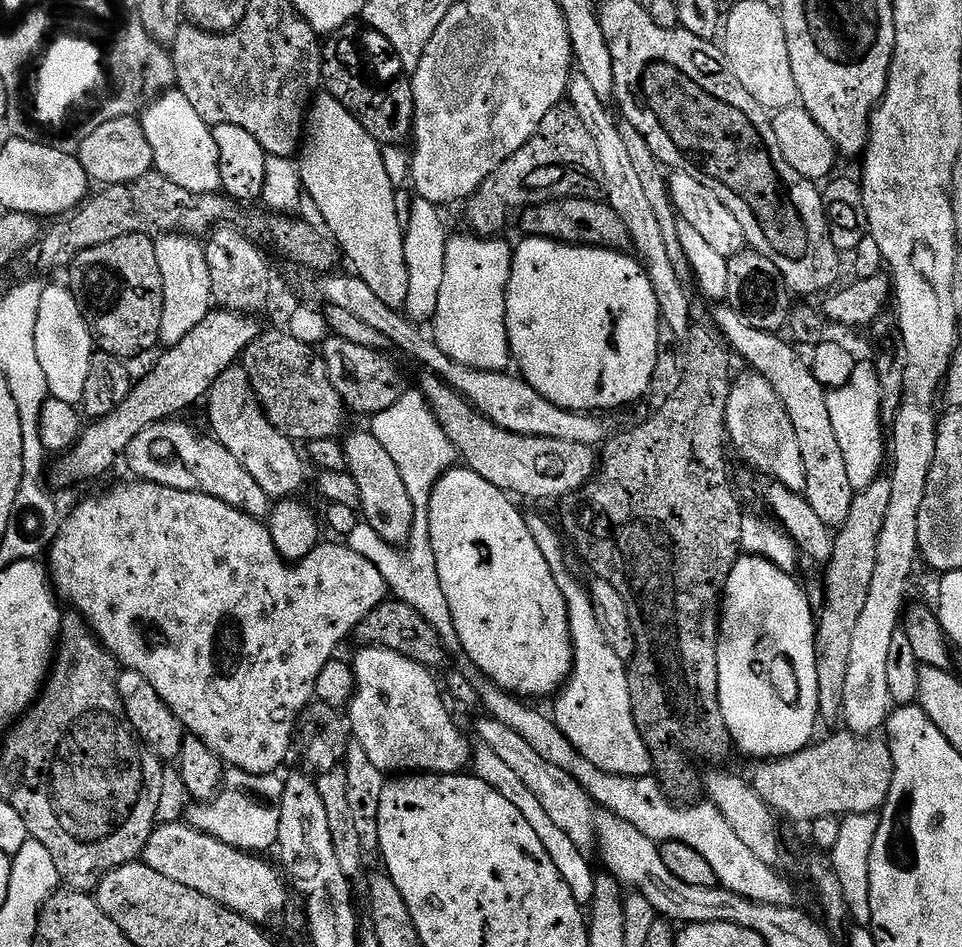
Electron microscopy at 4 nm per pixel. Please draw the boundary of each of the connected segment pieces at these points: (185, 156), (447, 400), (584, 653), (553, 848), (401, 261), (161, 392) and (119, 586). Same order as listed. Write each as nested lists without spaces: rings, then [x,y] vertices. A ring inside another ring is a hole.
[[[169,90],[156,96],[151,103],[145,107],[139,121],[146,134],[146,142],[150,142],[155,171],[161,172],[166,178],[170,178],[170,182],[182,186],[182,190],[194,190],[194,194],[219,193],[222,185],[219,172],[218,145],[214,140],[210,125],[199,116],[198,110],[194,110],[194,106],[190,106],[190,98],[186,98],[186,94],[182,94],[178,90]]]
[[[425,371],[423,375],[418,390],[428,399],[432,413],[438,418],[442,430],[446,430],[446,438],[450,438],[459,459],[467,468],[478,474],[478,478],[486,478],[490,486],[498,486],[498,490],[516,498],[525,496],[528,500],[559,501],[579,493],[596,475],[596,448],[558,438],[523,436],[502,430],[494,422],[487,420],[477,408],[473,408],[472,403],[455,392],[445,380],[440,380],[430,371]]]
[[[527,511],[524,521],[530,529],[530,534],[534,536],[534,542],[543,552],[543,557],[549,563],[551,573],[554,574],[554,580],[558,588],[566,598],[567,612],[570,618],[571,642],[572,642],[572,672],[565,684],[561,687],[559,694],[555,697],[554,712],[552,719],[559,730],[566,736],[567,740],[578,750],[578,752],[592,762],[596,768],[604,773],[616,774],[626,777],[644,777],[653,773],[655,764],[641,732],[634,722],[633,702],[630,700],[630,686],[628,678],[627,661],[618,657],[610,647],[610,642],[603,634],[602,628],[598,623],[597,614],[594,613],[593,602],[589,589],[580,584],[573,572],[568,568],[562,542],[557,532],[551,524],[546,522],[538,513]]]
[[[477,743],[470,768],[476,777],[482,782],[486,782],[486,786],[498,790],[502,794],[502,798],[506,798],[506,802],[514,802],[514,806],[518,806],[522,818],[526,818],[526,822],[530,822],[534,834],[538,834],[542,846],[546,846],[546,854],[550,854],[554,866],[558,866],[558,874],[562,874],[562,882],[566,882],[566,886],[570,886],[570,894],[574,894],[574,898],[581,906],[591,905],[597,873],[592,872],[591,866],[588,865],[588,860],[584,857],[587,855],[578,846],[574,846],[574,842],[570,842],[569,835],[554,823],[550,814],[546,814],[542,802],[538,802],[538,797],[514,775],[511,766],[495,750],[490,750],[490,746]]]
[[[327,94],[313,99],[306,117],[302,143],[298,153],[300,180],[304,191],[314,198],[315,205],[322,210],[325,226],[332,239],[343,253],[343,259],[352,263],[351,271],[374,290],[374,295],[386,306],[403,309],[409,291],[409,277],[406,268],[406,250],[404,249],[405,225],[402,223],[402,208],[396,205],[396,188],[392,185],[392,176],[388,173],[388,164],[384,161],[382,145],[338,102]]]
[[[213,310],[182,338],[182,342],[165,347],[164,353],[156,360],[156,368],[152,368],[144,377],[137,379],[132,392],[110,414],[101,420],[89,423],[81,431],[76,445],[69,452],[63,453],[56,465],[51,465],[50,480],[60,488],[72,488],[75,484],[84,484],[95,476],[104,476],[117,463],[121,463],[124,451],[151,424],[161,424],[164,420],[179,417],[180,412],[187,410],[207,397],[208,392],[218,382],[218,378],[228,368],[233,367],[243,357],[245,350],[260,337],[262,325],[257,317],[242,312],[225,312]]]
[[[133,479],[131,483],[114,485],[101,500],[82,501],[57,530],[56,541],[53,544],[51,541],[46,556],[46,564],[59,599],[69,600],[72,603],[69,605],[83,616],[89,628],[115,656],[117,665],[142,674],[142,678],[146,678],[146,682],[158,690],[158,698],[162,698],[162,702],[166,702],[166,706],[170,706],[172,713],[180,719],[185,733],[196,736],[206,746],[210,746],[210,750],[214,750],[216,757],[223,760],[225,765],[252,775],[279,773],[292,748],[292,736],[294,740],[297,735],[300,715],[313,703],[322,666],[334,659],[336,647],[347,636],[351,637],[355,633],[366,614],[389,599],[390,593],[382,574],[378,574],[378,566],[362,558],[362,554],[354,554],[354,550],[344,542],[322,542],[310,554],[306,554],[306,558],[289,563],[278,554],[274,538],[270,538],[270,530],[264,520],[256,520],[250,514],[234,506],[226,506],[226,502],[206,494],[174,490],[149,480]]]

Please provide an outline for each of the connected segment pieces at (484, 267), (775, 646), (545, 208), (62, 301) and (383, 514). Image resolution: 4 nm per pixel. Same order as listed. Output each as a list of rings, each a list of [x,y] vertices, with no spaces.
[[[454,235],[447,241],[445,274],[434,317],[434,339],[454,362],[483,372],[503,372],[509,367],[506,330],[506,290],[510,282],[513,245],[504,238]]]
[[[741,555],[737,560],[734,570],[730,570],[730,578],[726,582],[722,593],[722,611],[720,613],[720,635],[716,649],[718,650],[718,698],[722,706],[722,718],[732,735],[732,743],[737,749],[741,748],[748,756],[753,756],[753,761],[777,760],[780,756],[789,756],[800,752],[813,743],[817,735],[818,713],[818,670],[816,669],[816,625],[817,617],[814,615],[814,605],[808,600],[808,593],[796,581],[797,577],[790,572],[783,572],[774,562],[765,560],[760,556]]]
[[[571,196],[536,204],[524,209],[522,219],[528,236],[541,236],[563,244],[581,244],[587,248],[614,248],[618,252],[628,252],[632,248],[632,239],[622,218],[618,218],[611,206],[600,198]]]
[[[48,284],[44,289],[38,306],[38,322],[34,330],[34,346],[38,350],[38,362],[42,366],[42,374],[46,374],[48,394],[67,404],[79,405],[86,390],[86,377],[90,375],[90,362],[94,355],[94,341],[88,323],[84,321],[84,312],[78,306],[71,288],[60,284]]]
[[[372,431],[350,432],[343,437],[342,445],[345,452],[347,471],[360,487],[359,511],[362,513],[363,523],[370,525],[374,530],[374,534],[381,536],[388,544],[407,545],[408,536],[412,533],[412,527],[414,526],[414,502],[410,502],[410,490],[406,490],[406,482],[402,482],[402,474],[398,471],[394,458],[390,458],[390,453],[383,448],[382,442],[378,442],[378,438],[374,438]]]

